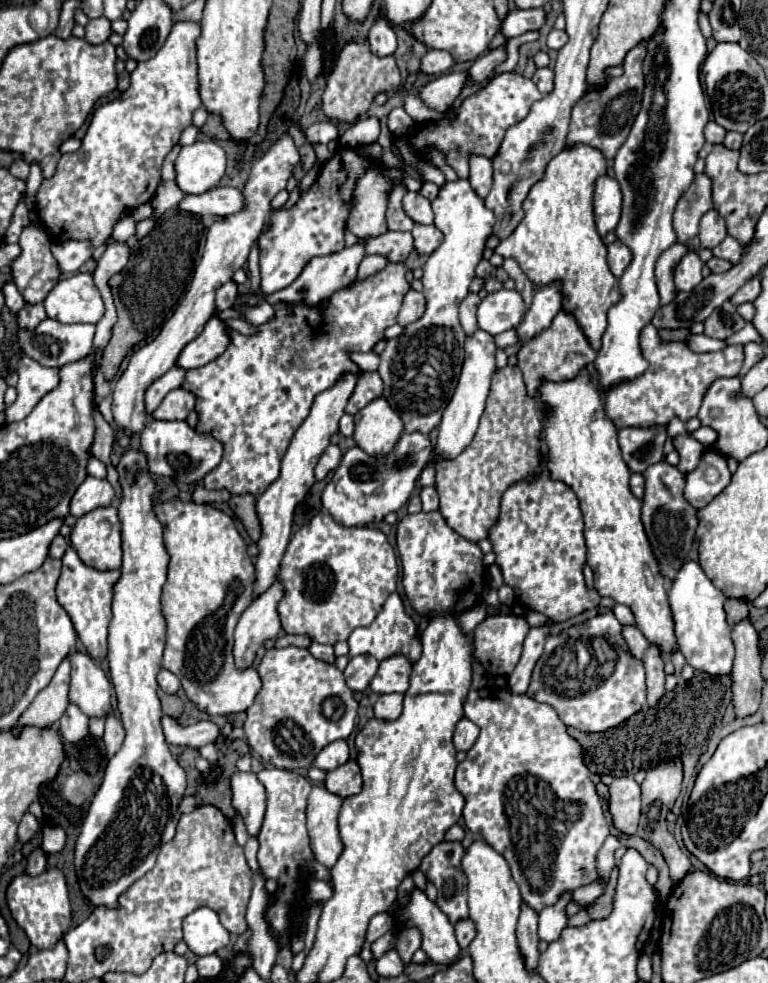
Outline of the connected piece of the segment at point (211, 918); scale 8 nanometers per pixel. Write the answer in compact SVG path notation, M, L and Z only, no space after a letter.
M199 908L183 920L183 940L185 940L185 944L189 946L189 950L193 954L209 956L209 954L215 954L217 950L221 950L229 944L229 932L223 930L217 914L211 908Z

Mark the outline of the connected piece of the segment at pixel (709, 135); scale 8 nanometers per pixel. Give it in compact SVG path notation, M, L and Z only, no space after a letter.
M707 122L707 126L705 126L705 140L707 142L711 142L711 144L721 144L723 142L723 138L725 138L725 134L727 134L727 130L723 128L723 126L719 126L717 122Z

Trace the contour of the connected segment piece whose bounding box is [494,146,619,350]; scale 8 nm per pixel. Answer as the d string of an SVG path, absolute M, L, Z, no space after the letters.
M575 146L571 150L563 150L561 154L557 154L547 164L547 174L543 176L543 180L539 180L531 188L531 194L523 204L525 208L523 222L509 238L505 238L494 249L494 252L501 254L503 258L517 260L519 268L535 284L535 288L543 288L553 282L561 284L563 310L575 316L579 328L583 330L593 350L599 350L601 346L601 336L607 328L607 310L615 302L619 302L619 280L611 274L607 266L607 258L605 258L607 250L601 236L597 234L595 220L593 220L593 188L595 188L595 180L603 174L607 174L607 160L603 158L603 154L599 154L599 150L591 146Z

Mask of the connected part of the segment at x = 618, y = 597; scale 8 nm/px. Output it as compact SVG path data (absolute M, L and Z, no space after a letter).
M587 370L567 382L543 382L541 388L541 404L551 412L545 420L545 444L549 448L549 472L553 480L561 480L571 486L581 502L581 512L585 518L585 542L587 542L587 564L595 574L595 590L599 596L609 596L619 604L627 604L635 616L635 626L643 632L649 644L657 646L663 654L671 654L677 646L675 640L675 624L667 600L665 578L659 572L659 564L655 560L653 548L645 534L641 522L641 500L637 500L629 490L629 468L623 462L619 444L617 444L617 428L605 416L599 388L589 380Z

